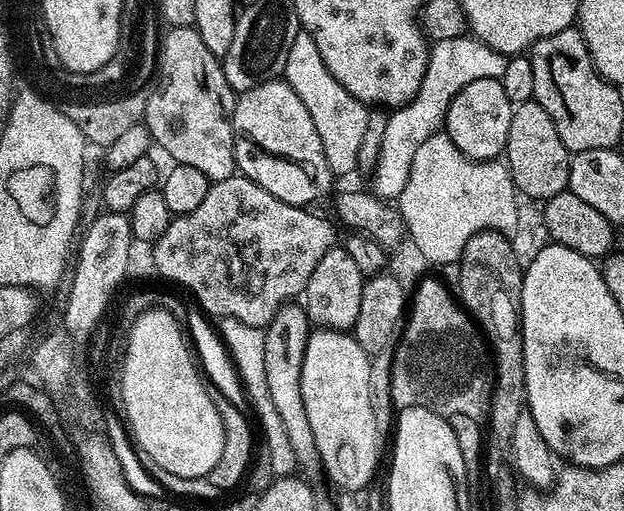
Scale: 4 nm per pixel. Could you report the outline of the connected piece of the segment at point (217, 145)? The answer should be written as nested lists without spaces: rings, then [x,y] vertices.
[[[168,27],[158,41],[157,76],[159,85],[150,89],[147,98],[147,114],[145,123],[152,141],[160,144],[175,164],[193,166],[201,170],[207,179],[214,182],[236,175],[235,167],[235,135],[231,125],[231,115],[235,109],[237,93],[229,86],[223,73],[220,57],[211,53],[201,42],[201,34],[197,34],[195,27]]]

